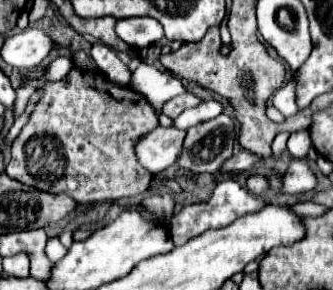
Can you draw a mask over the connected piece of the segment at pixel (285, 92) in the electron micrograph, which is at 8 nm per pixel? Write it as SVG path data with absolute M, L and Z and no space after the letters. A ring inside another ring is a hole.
M289 81L285 87L281 87L275 93L273 105L283 113L283 117L291 117L299 111L299 107L295 105L295 81Z

